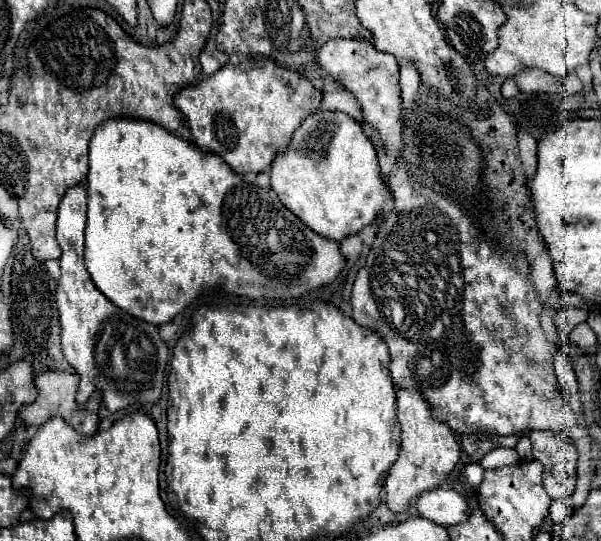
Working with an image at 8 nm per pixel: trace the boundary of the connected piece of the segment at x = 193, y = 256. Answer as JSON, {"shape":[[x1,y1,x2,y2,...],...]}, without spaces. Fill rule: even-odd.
{"shape":[[112,118,100,124,90,140,90,172,88,172,88,222,86,222,86,248,84,248,84,260,86,270,92,276,92,282,96,288,118,308,124,312,162,326,170,322,178,312,182,312,188,304,192,304,198,296,212,290,222,290,226,294,246,296,246,298,266,298,266,296,278,296,278,298,298,298,310,290,318,290,330,282,336,280,336,276,344,268,344,256,340,254,338,242,326,240,324,236,318,236,312,232,300,218,296,218,276,196,272,190,260,190,258,186,244,184,244,178,238,176,220,156,202,152,194,142,186,142,176,134,170,134,168,130,160,130,158,124,144,122,144,120,132,120,132,118]]}

